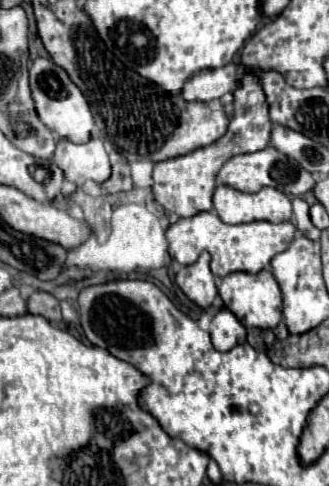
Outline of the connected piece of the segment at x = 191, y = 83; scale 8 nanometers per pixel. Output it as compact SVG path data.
M230 63L228 67L206 69L192 75L186 81L182 95L186 101L212 101L234 89L236 89L236 65Z

